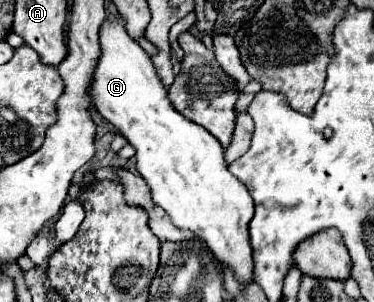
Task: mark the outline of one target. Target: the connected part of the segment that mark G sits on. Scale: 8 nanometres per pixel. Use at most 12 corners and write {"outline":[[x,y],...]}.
{"outline":[[122,16],[100,30],[96,110],[174,226],[254,282],[254,200],[174,110]]}

